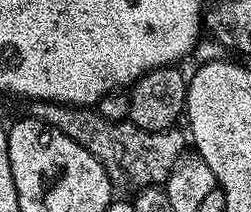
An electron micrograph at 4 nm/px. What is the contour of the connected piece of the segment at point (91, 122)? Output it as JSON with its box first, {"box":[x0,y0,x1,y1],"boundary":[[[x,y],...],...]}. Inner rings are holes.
{"box":[31,102,186,189],"boundary":[[[36,102],[31,105],[31,115],[35,119],[43,120],[54,130],[58,130],[62,134],[66,134],[74,142],[78,142],[78,146],[82,146],[94,158],[98,158],[98,162],[106,170],[106,174],[110,178],[113,189],[120,188],[142,189],[149,187],[159,178],[167,177],[168,173],[176,167],[178,161],[185,155],[184,140],[186,144],[186,136],[183,131],[179,132],[179,127],[173,126],[167,132],[151,132],[150,130],[142,130],[137,128],[131,122],[121,122],[119,124],[111,124],[106,118],[102,118],[91,107],[73,106],[70,104],[49,104],[47,102]]]}

